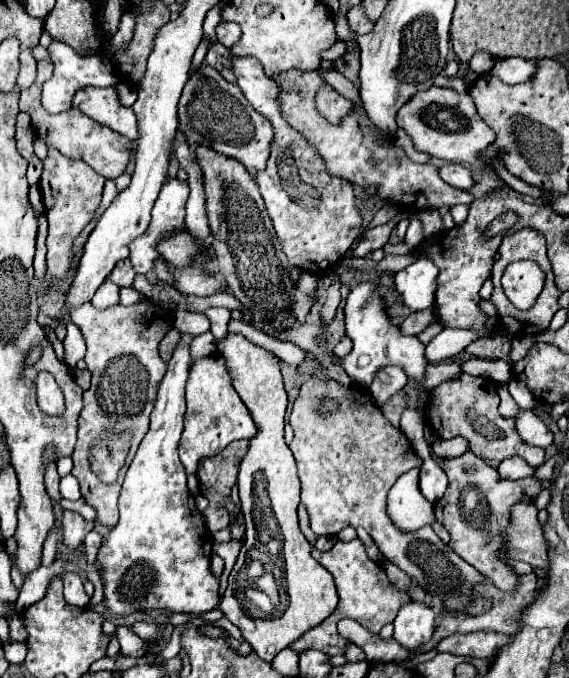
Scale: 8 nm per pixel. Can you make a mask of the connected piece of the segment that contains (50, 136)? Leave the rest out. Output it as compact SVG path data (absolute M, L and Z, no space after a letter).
M39 60L37 62L37 78L35 78L35 82L27 90L21 90L21 96L19 96L19 108L31 116L31 124L35 128L35 134L39 138L43 138L47 146L55 146L63 156L67 156L71 160L83 160L85 164L89 164L103 178L121 176L125 166L127 166L129 152L131 152L129 138L123 138L121 134L115 134L111 128L107 128L103 124L97 124L95 120L87 118L77 108L73 108L73 110L69 110L65 114L57 114L57 116L53 116L47 110L43 110L43 106L41 106L41 84L45 80L49 80L51 68L53 68L53 64L49 60Z

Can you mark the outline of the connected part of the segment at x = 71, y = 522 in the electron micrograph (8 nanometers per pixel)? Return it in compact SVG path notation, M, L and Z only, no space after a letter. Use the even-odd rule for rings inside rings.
M65 510L61 530L63 530L63 542L65 542L71 550L75 550L75 548L83 542L85 534L87 534L89 530L93 530L93 522L85 522L79 514Z

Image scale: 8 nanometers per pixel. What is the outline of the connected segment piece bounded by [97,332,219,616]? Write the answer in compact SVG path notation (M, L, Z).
M181 332L181 340L159 386L149 432L139 444L119 494L119 522L97 554L105 608L115 616L149 610L203 614L219 604L219 580L213 576L209 564L213 536L189 494L185 468L177 456L183 430L185 382L191 364L191 340L191 334Z

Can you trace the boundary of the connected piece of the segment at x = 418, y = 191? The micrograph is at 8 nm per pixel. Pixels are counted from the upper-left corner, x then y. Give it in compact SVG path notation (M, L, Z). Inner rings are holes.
M291 70L291 74L283 74L279 90L281 90L281 106L283 116L291 122L291 126L299 128L303 136L309 138L311 144L319 148L319 154L325 160L327 170L331 174L351 180L353 184L361 188L375 188L375 196L379 200L385 200L393 206L397 206L405 214L423 212L423 210L439 210L443 206L457 206L457 204L471 204L475 196L467 190L459 190L449 186L441 180L439 170L433 164L415 164L409 160L409 156L399 148L385 132L381 132L365 114L361 100L353 102L351 112L347 118L343 118L337 126L331 124L327 118L323 118L315 108L315 96L319 92L319 86L327 84L323 74L313 72L297 72Z

